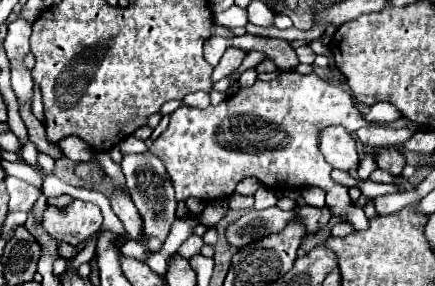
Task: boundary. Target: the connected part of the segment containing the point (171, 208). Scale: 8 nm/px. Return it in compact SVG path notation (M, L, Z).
M150 151L146 153L138 153L138 155L124 155L122 159L122 173L126 177L126 187L130 191L130 197L138 209L138 213L142 215L144 219L144 227L142 227L142 239L140 243L144 245L146 253L152 253L146 245L146 241L150 237L156 237L158 241L166 241L168 233L170 233L170 227L176 219L176 197L174 197L174 187L172 187L172 181L170 181L170 175L166 173L166 167L164 163L160 161L160 157L152 155Z

